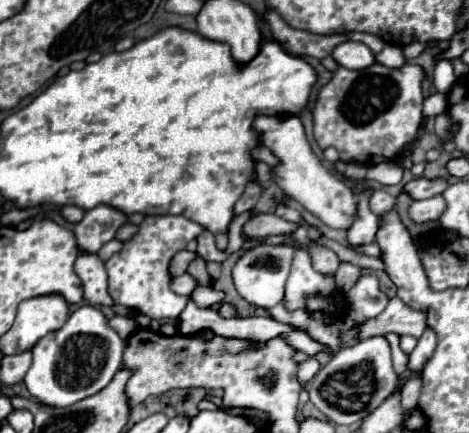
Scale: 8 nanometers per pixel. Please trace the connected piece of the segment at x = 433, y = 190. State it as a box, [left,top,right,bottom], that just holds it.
[404,178,448,200]

